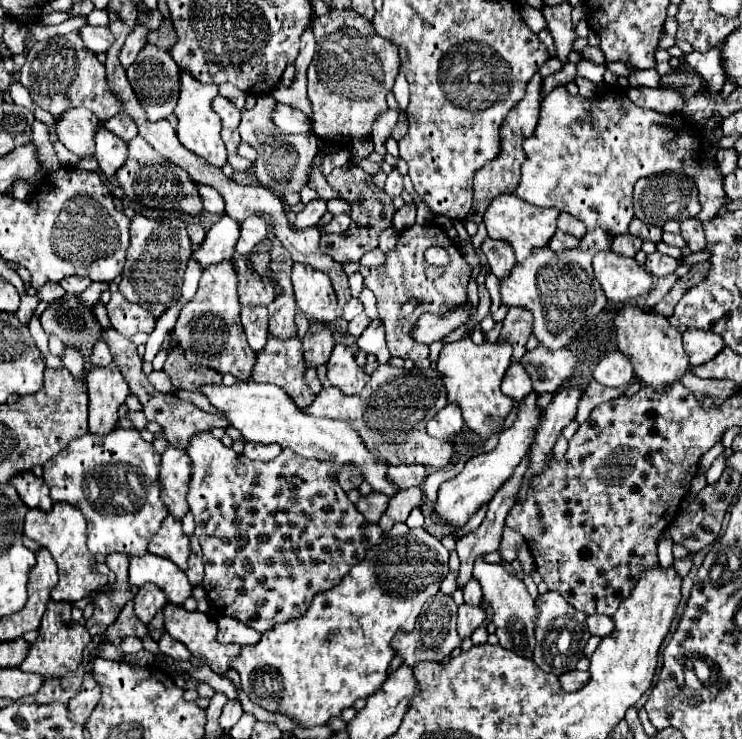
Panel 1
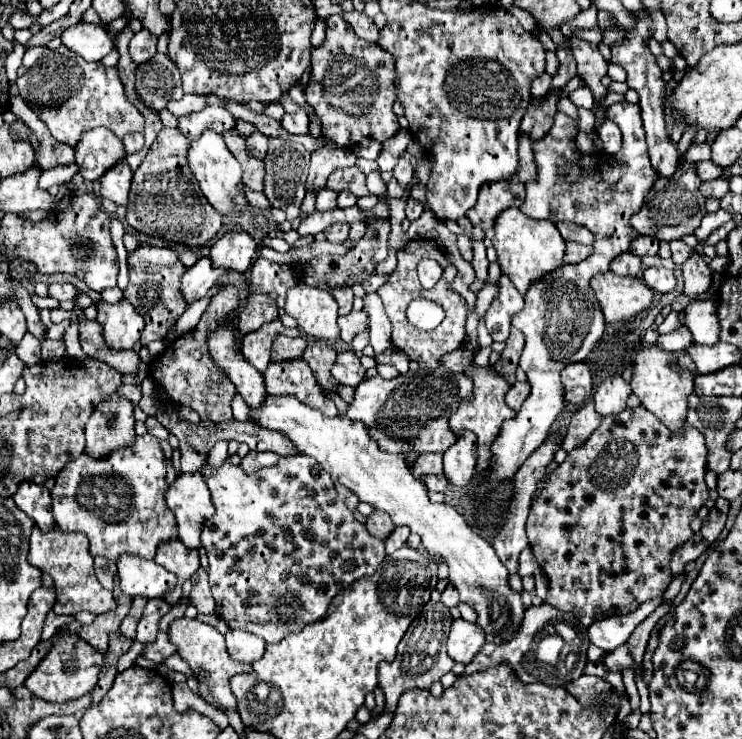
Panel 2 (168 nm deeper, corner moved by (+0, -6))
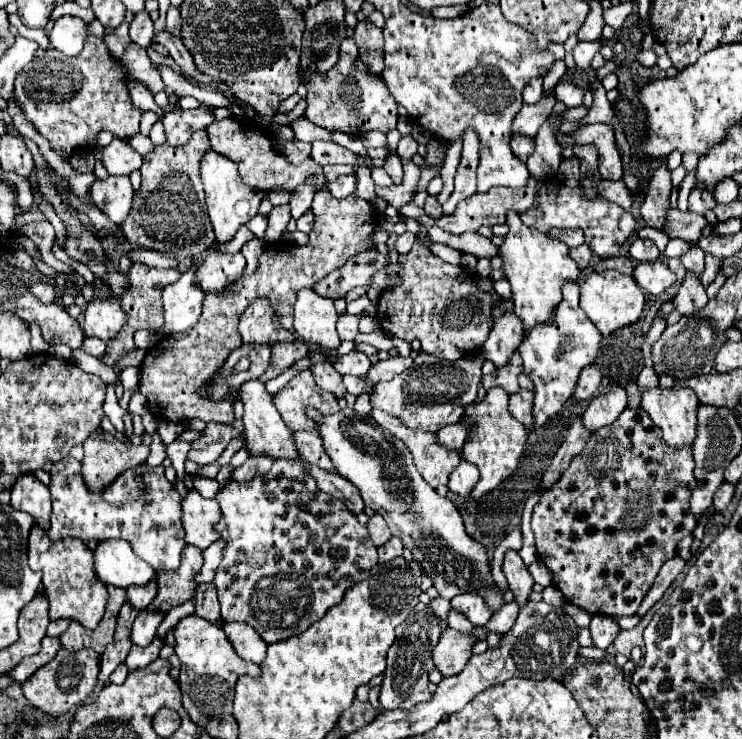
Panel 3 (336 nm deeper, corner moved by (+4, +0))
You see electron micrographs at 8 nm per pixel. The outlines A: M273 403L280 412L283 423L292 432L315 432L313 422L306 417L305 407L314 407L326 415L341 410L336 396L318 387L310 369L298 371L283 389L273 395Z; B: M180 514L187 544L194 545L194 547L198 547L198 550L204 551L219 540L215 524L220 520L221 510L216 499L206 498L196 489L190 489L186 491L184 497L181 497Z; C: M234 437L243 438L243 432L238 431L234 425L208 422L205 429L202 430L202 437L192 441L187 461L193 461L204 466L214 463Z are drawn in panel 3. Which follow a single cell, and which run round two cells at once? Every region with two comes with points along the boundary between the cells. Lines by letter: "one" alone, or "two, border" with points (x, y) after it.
A: one
B: one
C: one

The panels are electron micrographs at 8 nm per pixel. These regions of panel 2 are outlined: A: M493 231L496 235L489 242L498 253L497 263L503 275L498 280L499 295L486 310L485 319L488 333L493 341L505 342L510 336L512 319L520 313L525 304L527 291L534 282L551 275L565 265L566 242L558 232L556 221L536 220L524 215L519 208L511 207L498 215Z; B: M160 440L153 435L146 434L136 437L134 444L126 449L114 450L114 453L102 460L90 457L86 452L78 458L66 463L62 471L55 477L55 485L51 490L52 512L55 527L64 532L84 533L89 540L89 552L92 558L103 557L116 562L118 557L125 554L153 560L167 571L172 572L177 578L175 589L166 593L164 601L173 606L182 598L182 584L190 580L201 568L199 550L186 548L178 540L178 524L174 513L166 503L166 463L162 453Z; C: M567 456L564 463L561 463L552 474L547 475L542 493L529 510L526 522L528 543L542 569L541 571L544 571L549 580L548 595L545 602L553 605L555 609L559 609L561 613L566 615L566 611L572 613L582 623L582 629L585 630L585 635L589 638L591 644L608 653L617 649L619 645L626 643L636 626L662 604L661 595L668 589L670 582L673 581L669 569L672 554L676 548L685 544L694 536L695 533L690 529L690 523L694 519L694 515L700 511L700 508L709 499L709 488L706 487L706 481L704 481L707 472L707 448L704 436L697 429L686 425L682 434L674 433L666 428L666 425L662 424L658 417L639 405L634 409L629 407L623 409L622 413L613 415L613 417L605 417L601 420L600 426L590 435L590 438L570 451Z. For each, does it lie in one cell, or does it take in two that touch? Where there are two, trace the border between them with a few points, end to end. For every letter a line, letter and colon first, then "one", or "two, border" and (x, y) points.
A: two, border (503, 274), (509, 278), (513, 286), (523, 296)
B: two, border (177, 538), (163, 542), (156, 549), (153, 560)
C: two, border (660, 596), (642, 602), (626, 614), (600, 618), (590, 624), (585, 630)

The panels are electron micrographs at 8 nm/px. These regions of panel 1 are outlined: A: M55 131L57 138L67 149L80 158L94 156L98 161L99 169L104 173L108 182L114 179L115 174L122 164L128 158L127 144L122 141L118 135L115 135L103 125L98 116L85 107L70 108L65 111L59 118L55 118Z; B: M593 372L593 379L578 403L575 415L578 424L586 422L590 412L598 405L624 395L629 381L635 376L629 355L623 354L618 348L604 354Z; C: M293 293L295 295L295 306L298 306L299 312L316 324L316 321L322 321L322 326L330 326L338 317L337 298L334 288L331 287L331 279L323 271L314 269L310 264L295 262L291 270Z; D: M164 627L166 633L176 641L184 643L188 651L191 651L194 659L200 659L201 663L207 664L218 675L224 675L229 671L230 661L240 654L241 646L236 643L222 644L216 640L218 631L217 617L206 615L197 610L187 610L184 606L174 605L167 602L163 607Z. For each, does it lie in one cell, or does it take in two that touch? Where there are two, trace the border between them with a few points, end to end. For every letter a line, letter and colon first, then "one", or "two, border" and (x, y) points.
A: two, border (101, 122), (96, 127), (93, 135), (94, 156)
B: two, border (593, 379), (605, 386), (626, 386)
C: one
D: one

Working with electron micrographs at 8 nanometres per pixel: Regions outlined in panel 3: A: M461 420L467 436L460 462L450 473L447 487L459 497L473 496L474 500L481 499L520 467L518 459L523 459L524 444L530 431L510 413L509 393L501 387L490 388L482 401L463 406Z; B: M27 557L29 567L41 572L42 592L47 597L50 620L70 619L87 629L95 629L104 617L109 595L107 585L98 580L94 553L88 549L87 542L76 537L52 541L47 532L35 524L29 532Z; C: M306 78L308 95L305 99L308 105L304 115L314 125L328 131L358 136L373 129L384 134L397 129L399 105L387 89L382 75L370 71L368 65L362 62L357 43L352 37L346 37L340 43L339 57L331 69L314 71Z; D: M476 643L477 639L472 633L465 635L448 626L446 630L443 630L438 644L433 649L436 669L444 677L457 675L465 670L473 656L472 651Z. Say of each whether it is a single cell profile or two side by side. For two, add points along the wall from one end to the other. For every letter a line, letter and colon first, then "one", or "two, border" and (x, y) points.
A: two, border (461, 458), (472, 462), (478, 470), (477, 480), (470, 491), (471, 495)
B: one
C: one
D: one

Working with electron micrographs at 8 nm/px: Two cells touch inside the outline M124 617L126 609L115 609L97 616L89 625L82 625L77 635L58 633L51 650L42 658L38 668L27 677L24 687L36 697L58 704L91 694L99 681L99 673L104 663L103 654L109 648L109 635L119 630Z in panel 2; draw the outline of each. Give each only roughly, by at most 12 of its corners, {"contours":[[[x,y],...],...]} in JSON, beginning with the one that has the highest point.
{"contours":[[[126,609],[103,613],[82,625],[77,637],[105,654]],[[58,633],[24,687],[49,703],[92,693],[103,654]]]}

